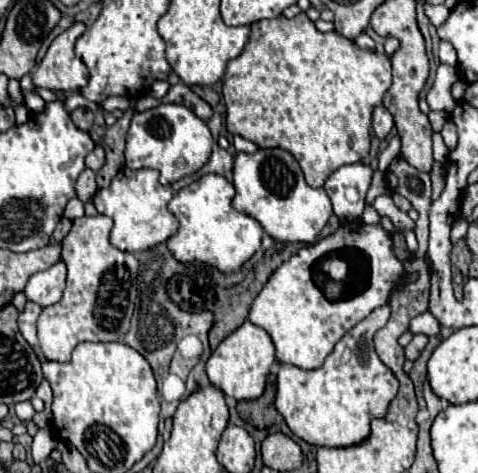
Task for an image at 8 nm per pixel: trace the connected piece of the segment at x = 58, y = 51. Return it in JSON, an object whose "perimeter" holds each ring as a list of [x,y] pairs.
{"perimeter":[[[76,22],[72,28],[54,38],[44,60],[32,72],[32,82],[36,88],[68,92],[82,90],[88,84],[88,68],[74,54],[74,42],[82,36],[84,30],[86,26]]]}

